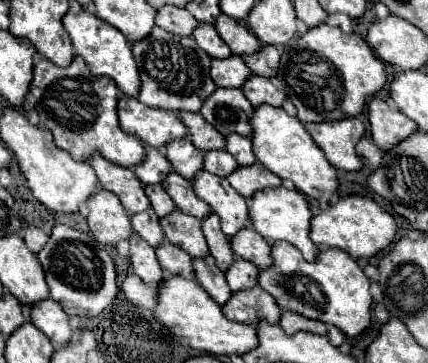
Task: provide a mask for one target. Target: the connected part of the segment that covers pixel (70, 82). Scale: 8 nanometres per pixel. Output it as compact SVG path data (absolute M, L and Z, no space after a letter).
M75 57L65 69L41 59L33 69L31 95L37 101L41 123L53 133L57 147L69 151L73 159L91 161L91 157L99 153L103 159L127 169L143 161L143 143L137 137L129 137L119 127L117 101L121 93L117 85L113 85L111 77L93 77L81 57Z

